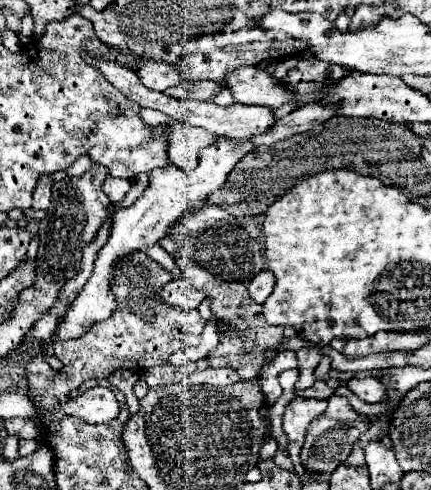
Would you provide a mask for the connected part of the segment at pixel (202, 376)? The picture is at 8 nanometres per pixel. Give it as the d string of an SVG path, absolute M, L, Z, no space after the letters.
M208 367L203 371L194 371L187 379L183 378L181 381L178 381L179 384L185 385L207 384L217 387L217 389L237 382L239 382L239 375L237 375L237 372L234 369L226 367Z

